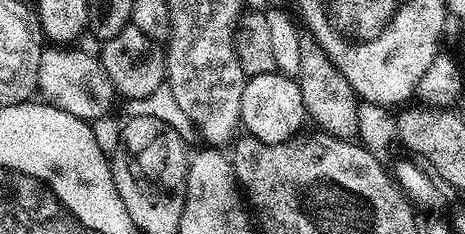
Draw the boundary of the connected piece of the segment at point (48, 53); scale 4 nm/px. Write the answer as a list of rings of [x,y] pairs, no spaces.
[[[76,46],[45,47],[38,62],[36,86],[39,95],[58,110],[66,110],[66,114],[74,114],[74,118],[93,122],[113,111],[114,89],[96,56],[93,53],[91,56],[88,52],[79,52],[72,47]]]

